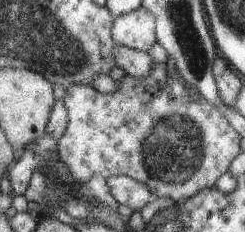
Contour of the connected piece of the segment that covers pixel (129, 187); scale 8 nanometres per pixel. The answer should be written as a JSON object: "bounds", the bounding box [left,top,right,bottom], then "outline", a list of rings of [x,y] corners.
{"bounds":[107,176,154,211],"outline":[[[129,176],[112,177],[107,181],[110,194],[121,205],[127,205],[134,211],[141,211],[154,199],[153,193],[144,182],[135,181]]]}

